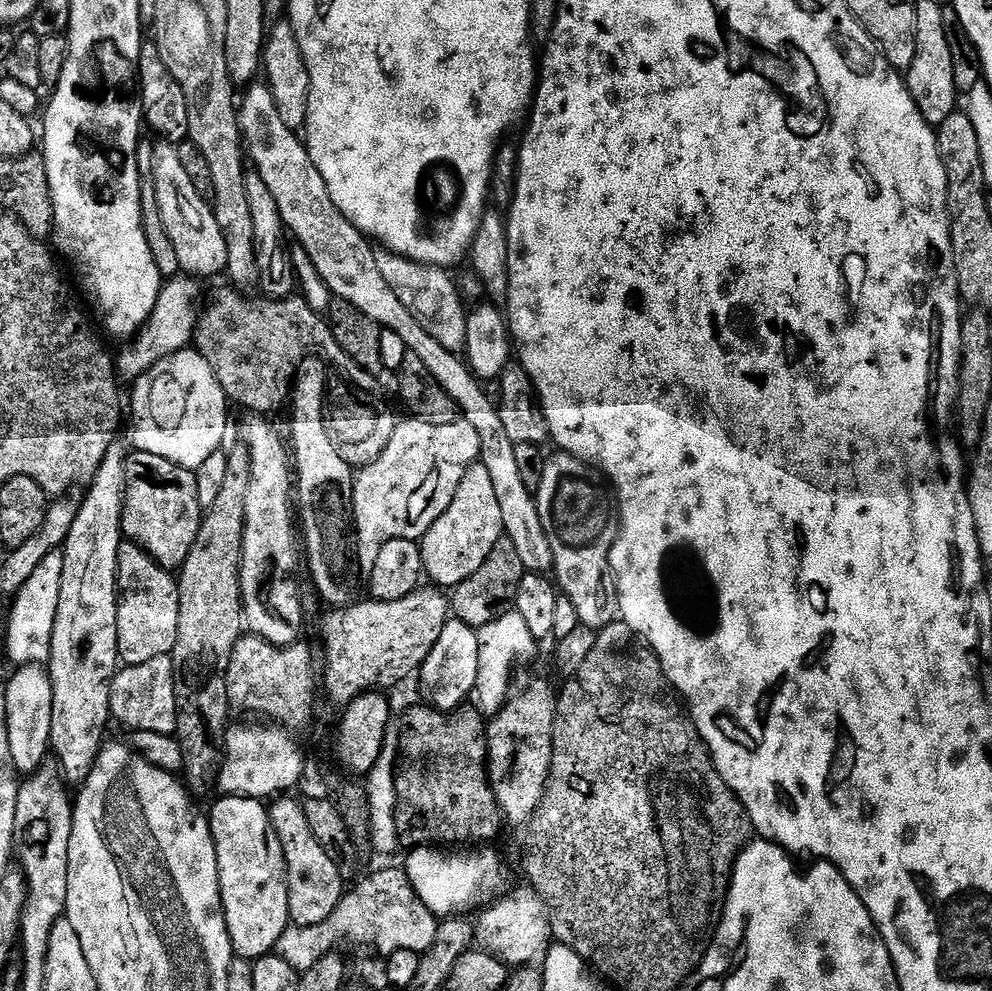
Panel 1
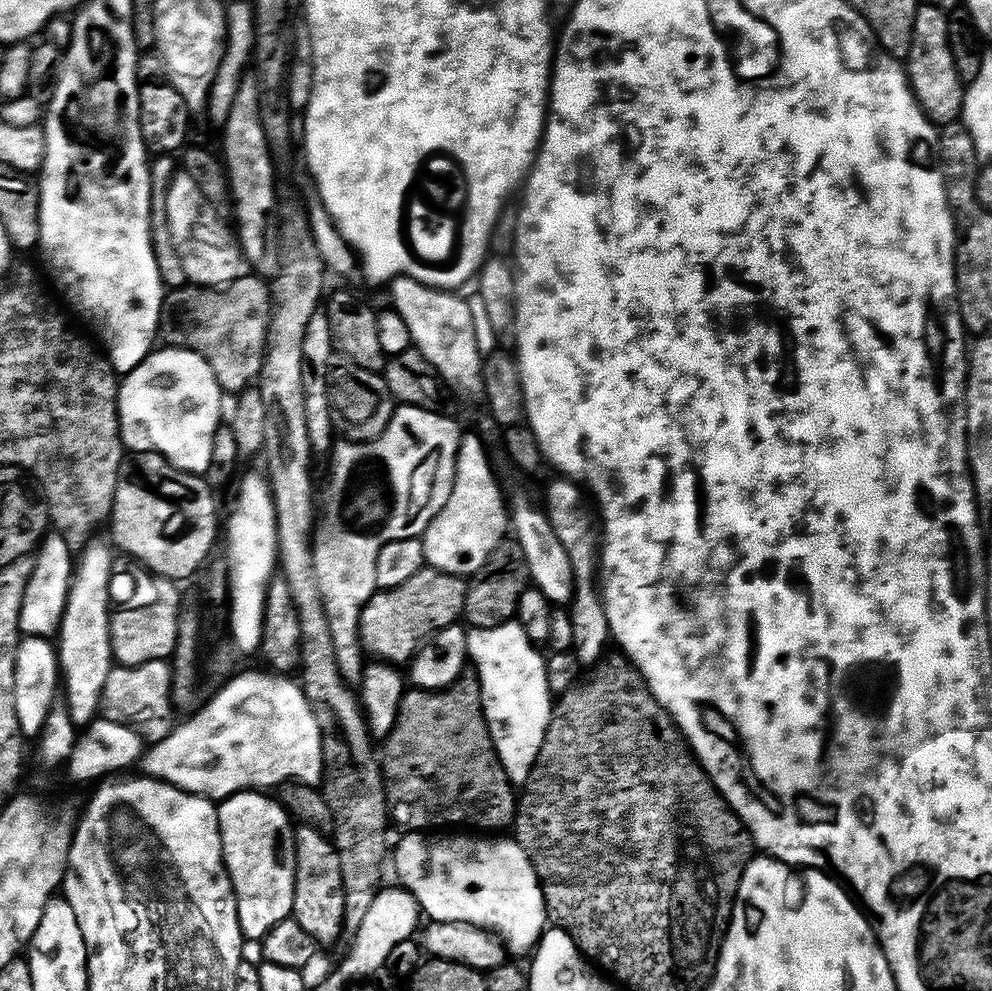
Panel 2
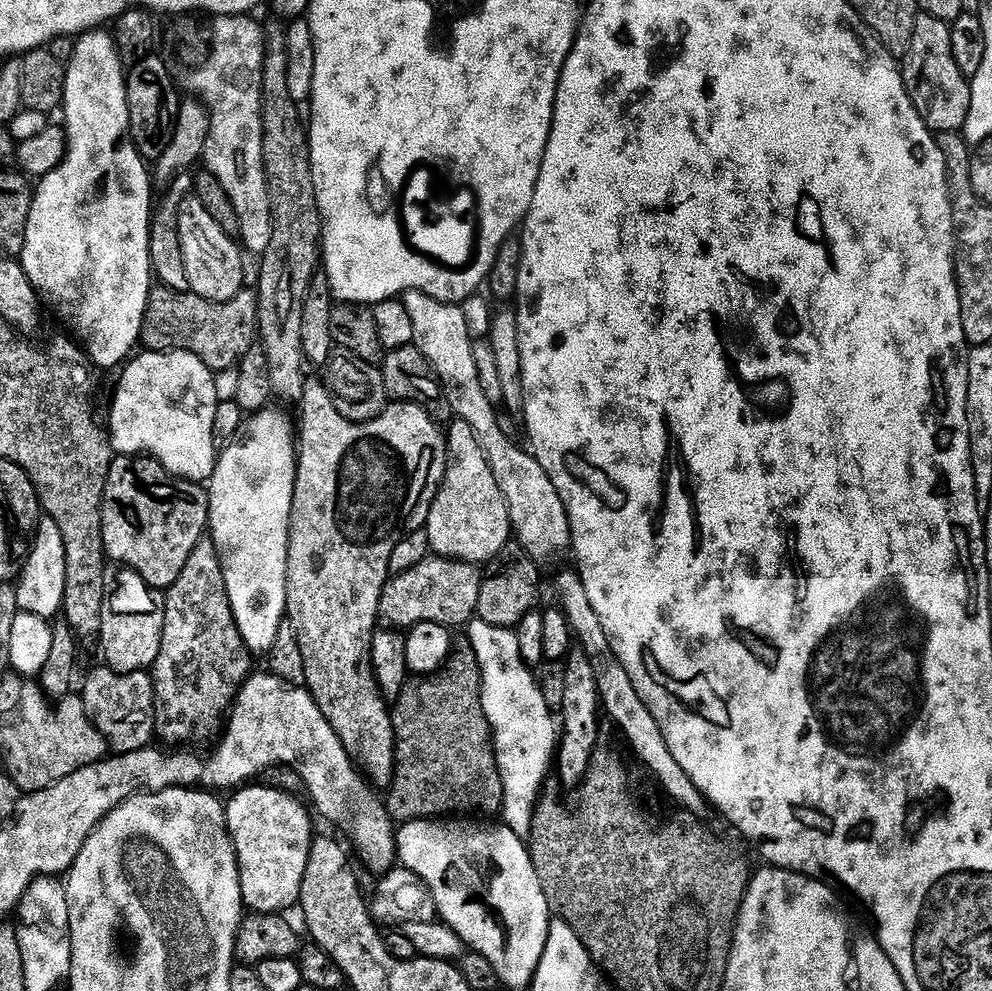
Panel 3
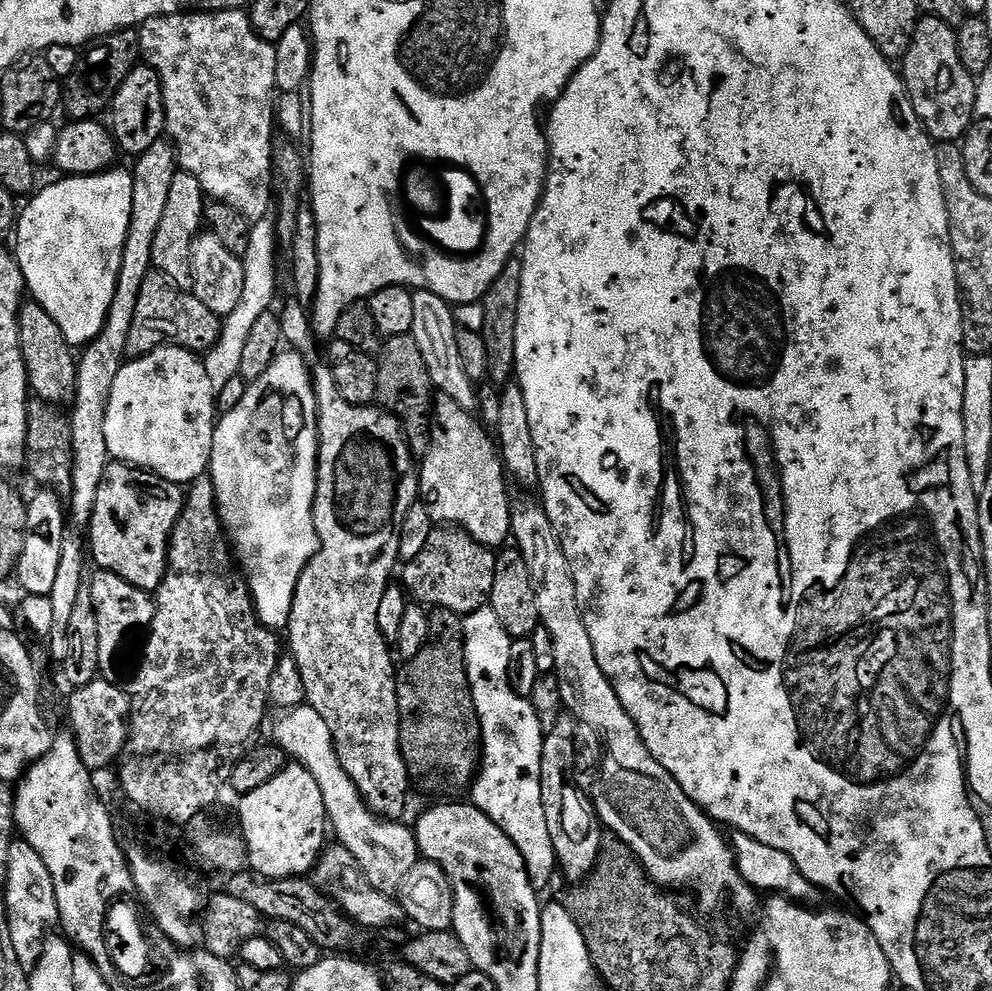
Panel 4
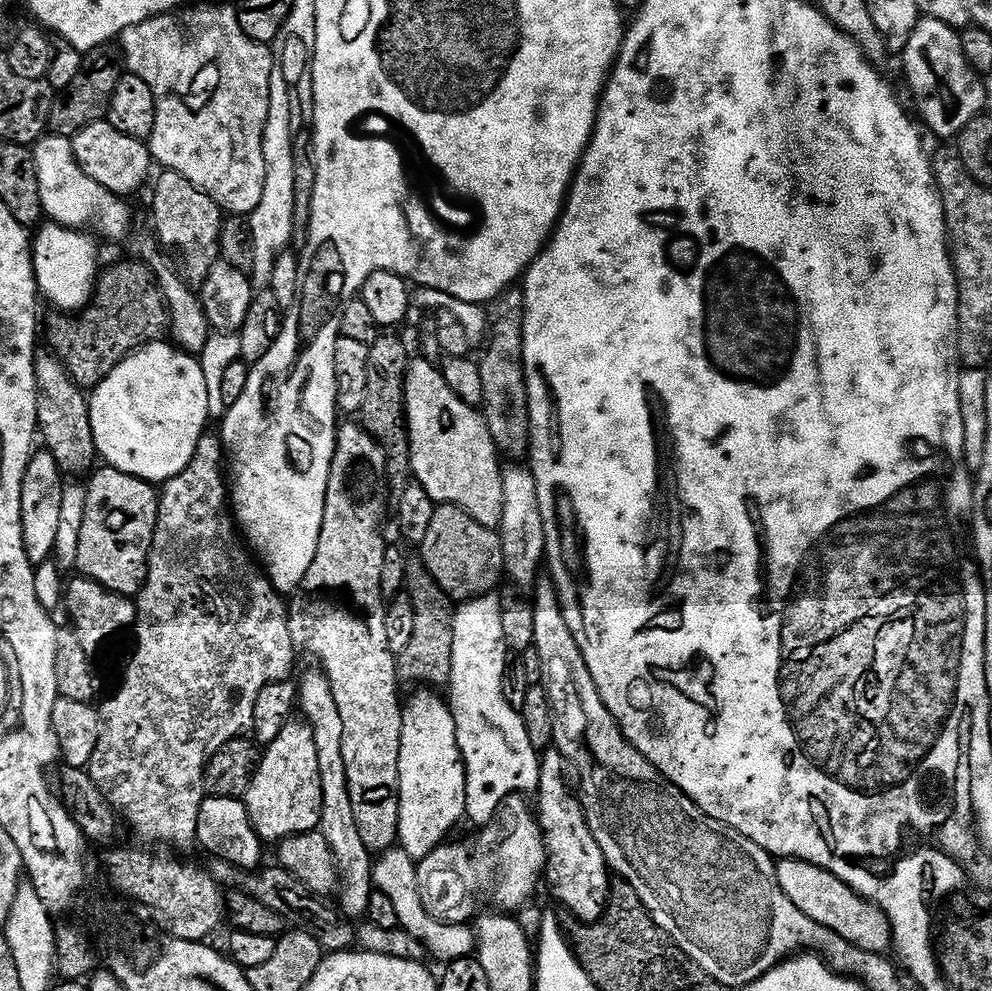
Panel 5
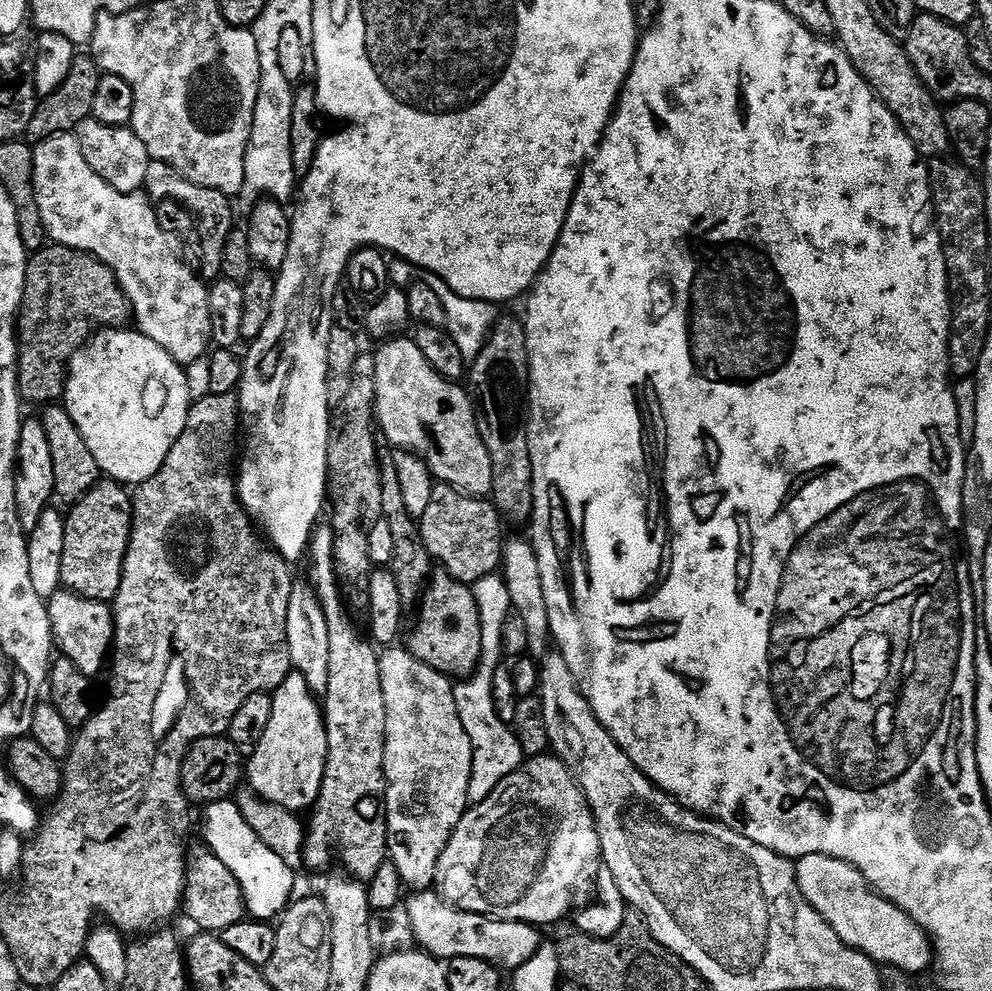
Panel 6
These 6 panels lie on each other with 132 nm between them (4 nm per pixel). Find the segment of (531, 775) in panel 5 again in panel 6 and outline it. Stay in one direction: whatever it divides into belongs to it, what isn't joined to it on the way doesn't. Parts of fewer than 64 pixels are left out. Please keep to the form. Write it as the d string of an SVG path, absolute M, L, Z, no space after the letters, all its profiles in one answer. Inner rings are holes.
M492 573L486 578L476 580L471 587L479 608L479 622L482 626L482 654L476 670L464 681L454 686L455 702L458 714L466 734L470 736L472 748L472 766L468 800L471 805L480 804L497 788L503 776L516 772L524 761L521 744L516 732L497 714L493 698L493 677L501 667L504 655L502 648L502 630L506 618L511 615L512 603L503 575Z

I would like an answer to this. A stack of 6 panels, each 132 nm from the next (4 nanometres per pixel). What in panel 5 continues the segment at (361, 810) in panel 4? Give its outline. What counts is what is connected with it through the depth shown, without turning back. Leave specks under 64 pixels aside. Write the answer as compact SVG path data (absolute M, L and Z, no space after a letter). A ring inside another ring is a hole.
M394 846L383 853L373 865L373 885L377 891L384 893L392 900L398 918L400 918L402 929L423 942L430 956L433 955L444 960L443 963L446 964L471 957L478 944L475 931L469 925L446 924L431 916L421 900L417 876L418 868L417 861L414 861L403 848Z

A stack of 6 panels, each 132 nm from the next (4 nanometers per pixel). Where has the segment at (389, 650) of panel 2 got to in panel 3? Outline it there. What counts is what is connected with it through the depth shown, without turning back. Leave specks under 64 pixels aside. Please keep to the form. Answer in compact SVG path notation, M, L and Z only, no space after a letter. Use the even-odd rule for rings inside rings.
M428 554L404 572L393 575L382 590L380 616L393 629L409 630L418 623L440 623L449 630L467 625L476 616L482 572L475 564Z

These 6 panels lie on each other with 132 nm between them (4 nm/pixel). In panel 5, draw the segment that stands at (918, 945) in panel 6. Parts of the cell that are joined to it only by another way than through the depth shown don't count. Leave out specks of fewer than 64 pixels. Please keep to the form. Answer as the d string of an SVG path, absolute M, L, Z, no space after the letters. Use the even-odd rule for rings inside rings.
M781 859L776 866L778 882L786 890L786 898L822 926L834 930L846 942L858 946L867 952L887 953L893 947L892 924L883 911L871 900L863 900L853 888L846 886L834 874L822 870L805 860Z

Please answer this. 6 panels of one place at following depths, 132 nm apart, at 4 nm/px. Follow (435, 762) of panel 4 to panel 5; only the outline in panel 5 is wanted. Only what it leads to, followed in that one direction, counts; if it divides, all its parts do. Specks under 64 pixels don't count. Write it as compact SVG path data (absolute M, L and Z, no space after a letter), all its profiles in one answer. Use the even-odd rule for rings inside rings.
M420 562L407 565L406 594L414 602L414 638L410 646L402 650L396 662L399 679L405 685L440 686L447 685L451 678L451 659L454 655L454 622L457 605L451 596L438 586L438 582L429 574Z

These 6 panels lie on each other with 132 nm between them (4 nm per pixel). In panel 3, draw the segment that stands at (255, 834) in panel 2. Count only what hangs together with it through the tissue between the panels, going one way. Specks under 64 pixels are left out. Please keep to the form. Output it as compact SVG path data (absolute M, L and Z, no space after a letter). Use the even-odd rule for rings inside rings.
M236 796L227 801L228 827L231 829L236 864L240 868L240 885L245 909L253 913L284 914L287 908L295 909L300 903L302 878L314 839L312 820L308 812L292 796Z

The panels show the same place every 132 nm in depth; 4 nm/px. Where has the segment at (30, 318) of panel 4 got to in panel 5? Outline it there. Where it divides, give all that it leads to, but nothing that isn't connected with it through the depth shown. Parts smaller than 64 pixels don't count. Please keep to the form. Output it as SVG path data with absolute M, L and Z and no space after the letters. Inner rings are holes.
M40 354L36 358L38 418L40 419L38 428L42 433L43 443L44 440L48 443L45 444L47 451L52 452L64 474L84 471L87 473L93 467L92 459L95 461L98 456L88 413L89 397L72 381L71 374L64 369L65 361L59 355L47 355Z

